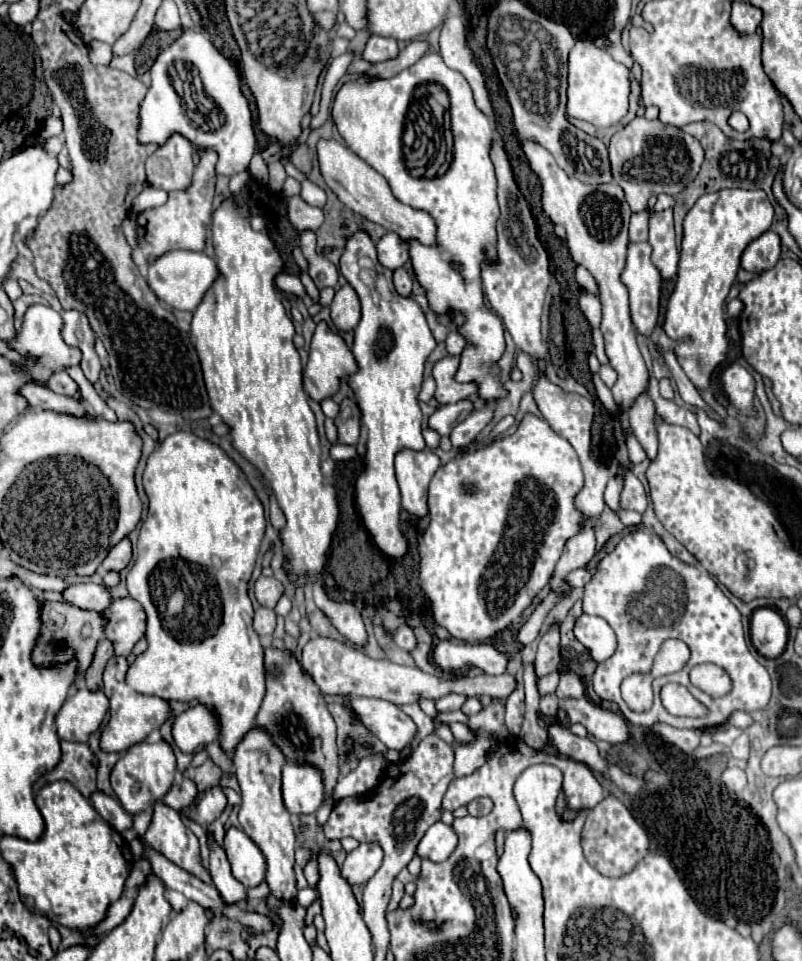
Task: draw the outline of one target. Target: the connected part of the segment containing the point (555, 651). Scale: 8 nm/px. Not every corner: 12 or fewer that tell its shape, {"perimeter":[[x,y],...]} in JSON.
{"perimeter":[[559,625],[541,637],[535,671],[539,677],[557,671]]}

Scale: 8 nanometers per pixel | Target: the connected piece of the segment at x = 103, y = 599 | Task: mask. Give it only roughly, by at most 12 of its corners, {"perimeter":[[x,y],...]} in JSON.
{"perimeter":[[75,583],[61,591],[63,601],[103,611],[111,595],[103,585]]}

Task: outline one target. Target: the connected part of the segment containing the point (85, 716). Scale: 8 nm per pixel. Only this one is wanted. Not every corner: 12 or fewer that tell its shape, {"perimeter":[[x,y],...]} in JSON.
{"perimeter":[[79,689],[55,717],[63,741],[87,743],[109,711],[103,691]]}

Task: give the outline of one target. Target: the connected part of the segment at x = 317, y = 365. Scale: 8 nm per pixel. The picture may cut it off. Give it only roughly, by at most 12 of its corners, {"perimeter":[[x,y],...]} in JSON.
{"perimeter":[[315,327],[303,373],[305,391],[323,401],[357,371],[345,341]]}

